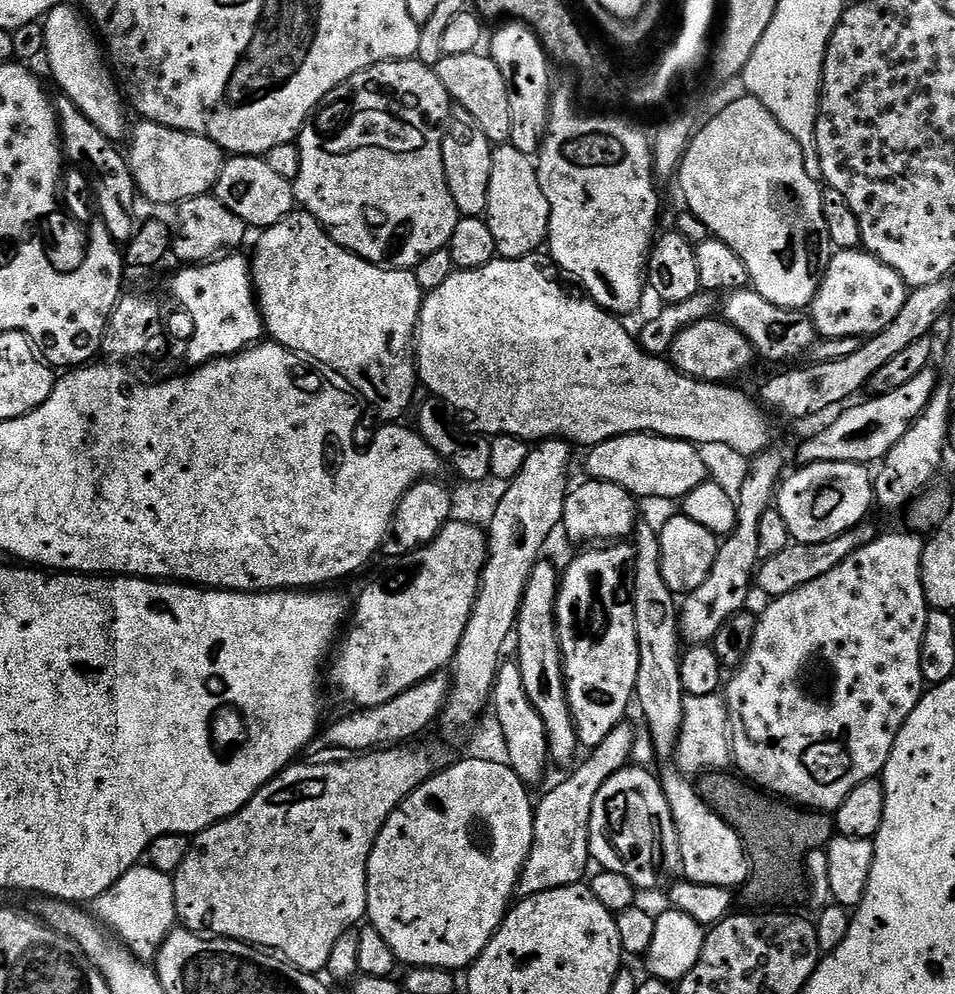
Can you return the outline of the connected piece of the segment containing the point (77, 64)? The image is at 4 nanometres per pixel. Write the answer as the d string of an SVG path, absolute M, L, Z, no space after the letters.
M62 2L43 17L42 23L46 30L44 51L48 68L52 71L57 86L64 91L61 93L70 102L74 102L74 106L78 106L78 110L82 110L82 114L86 114L86 118L90 118L90 122L94 122L94 126L98 126L98 130L106 134L106 138L114 142L120 142L120 139L123 141L130 123L124 117L126 104L122 99L121 89L114 79L113 69L106 63L101 41L93 25L86 19L85 13L79 7L76 8L71 8L68 2Z

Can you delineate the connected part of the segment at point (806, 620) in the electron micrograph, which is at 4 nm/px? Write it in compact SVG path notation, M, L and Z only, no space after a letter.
M903 531L888 532L885 536L884 533L877 535L876 539L863 544L854 554L850 554L842 563L834 566L830 574L822 574L822 578L814 578L814 582L806 582L806 586L790 594L775 597L769 603L772 605L764 613L759 613L750 654L746 654L744 663L731 673L727 681L726 703L734 713L735 719L737 716L741 726L744 727L744 736L736 734L732 738L735 767L740 767L738 772L741 777L747 778L755 787L773 797L783 798L793 805L803 806L808 810L839 808L846 794L854 790L854 786L879 777L883 773L898 730L902 730L906 718L910 718L914 706L918 706L920 697L926 691L922 678L922 634L926 634L926 618L930 609L920 573L920 559L924 553L925 541L911 531Z

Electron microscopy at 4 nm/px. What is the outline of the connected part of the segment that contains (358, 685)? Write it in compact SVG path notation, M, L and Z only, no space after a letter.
M451 519L430 544L419 549L419 556L420 569L400 572L396 580L388 580L385 584L372 584L357 598L356 604L354 600L354 611L339 645L340 661L336 664L336 680L345 698L353 700L357 709L373 708L390 702L390 698L398 698L398 694L415 688L431 676L443 673L444 667L447 664L449 667L456 659L456 651L462 642L466 622L480 589L480 575L488 561L485 529Z

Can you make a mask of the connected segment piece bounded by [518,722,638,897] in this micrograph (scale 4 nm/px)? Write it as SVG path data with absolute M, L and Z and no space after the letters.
M625 722L610 730L598 747L587 753L588 761L585 764L577 763L561 784L554 785L538 800L532 817L532 849L520 871L518 892L521 897L537 896L546 890L579 884L585 879L584 875L589 875L588 864L592 855L590 814L594 810L594 798L598 798L598 790L602 790L607 780L614 773L629 767L633 759L632 751L638 732L630 724Z

